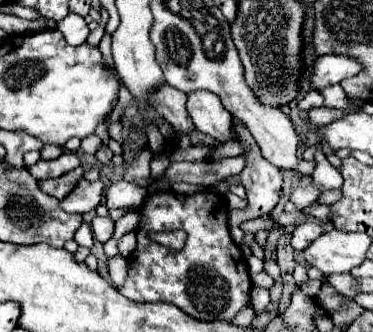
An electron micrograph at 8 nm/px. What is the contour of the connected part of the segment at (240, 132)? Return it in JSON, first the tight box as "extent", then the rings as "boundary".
{"extent":[212,121,282,227],"boundary":[[[236,121],[236,135],[238,135],[240,145],[244,147],[246,167],[244,167],[244,171],[235,178],[227,178],[216,183],[212,187],[222,195],[228,191],[231,184],[240,183],[246,187],[246,193],[248,193],[248,197],[246,197],[246,199],[248,199],[248,205],[246,205],[244,209],[230,209],[230,213],[228,213],[228,223],[230,223],[230,227],[238,227],[240,223],[244,223],[244,221],[248,221],[248,219],[256,219],[256,217],[260,217],[260,215],[264,215],[264,213],[270,213],[270,211],[276,207],[276,203],[278,203],[278,199],[280,199],[280,189],[282,189],[282,177],[280,177],[280,171],[278,171],[272,163],[268,163],[268,161],[262,157],[260,145],[254,141],[252,133],[250,133],[240,121]]]}

